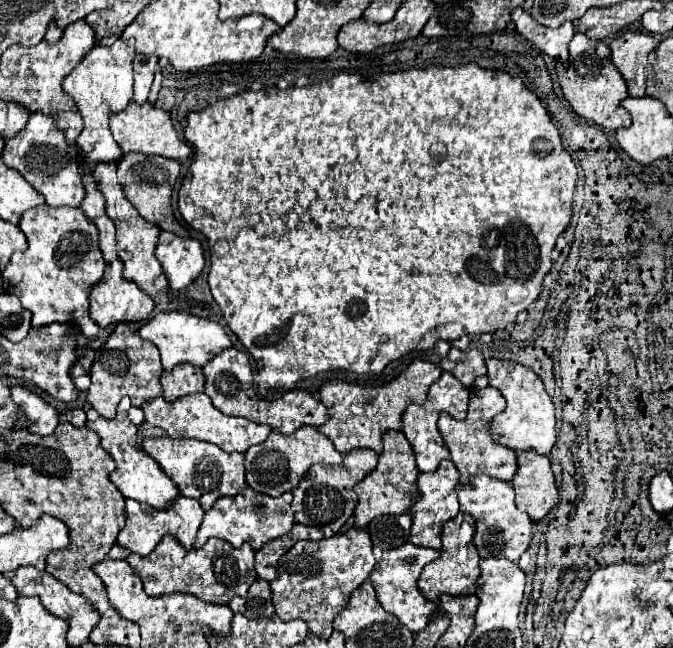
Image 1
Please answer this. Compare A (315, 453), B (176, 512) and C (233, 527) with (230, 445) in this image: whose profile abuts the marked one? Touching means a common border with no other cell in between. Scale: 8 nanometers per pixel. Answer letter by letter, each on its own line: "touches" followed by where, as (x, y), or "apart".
A: touches (261, 442)
B: apart
C: apart

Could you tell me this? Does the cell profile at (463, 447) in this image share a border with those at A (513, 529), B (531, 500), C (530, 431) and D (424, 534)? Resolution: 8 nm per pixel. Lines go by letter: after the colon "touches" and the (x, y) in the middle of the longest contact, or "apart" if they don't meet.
A: touches (487, 475)
B: touches (516, 465)
C: touches (495, 416)
D: touches (456, 468)

